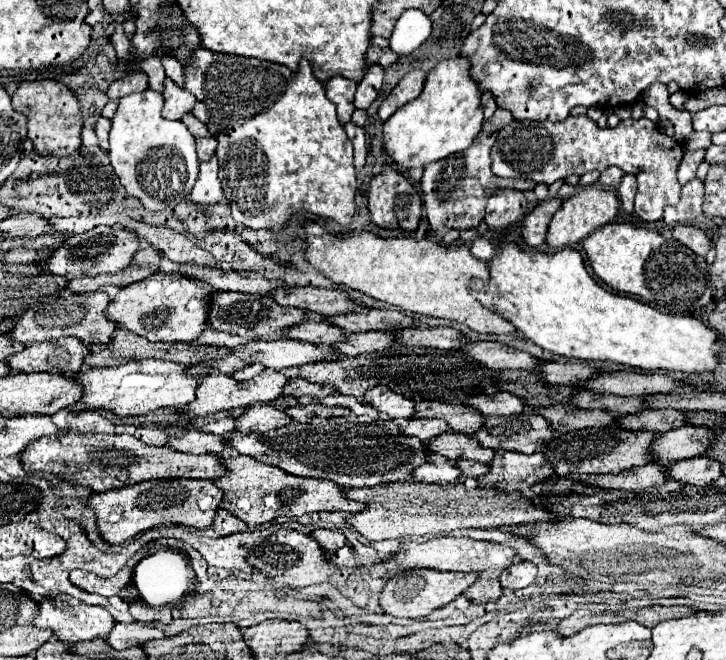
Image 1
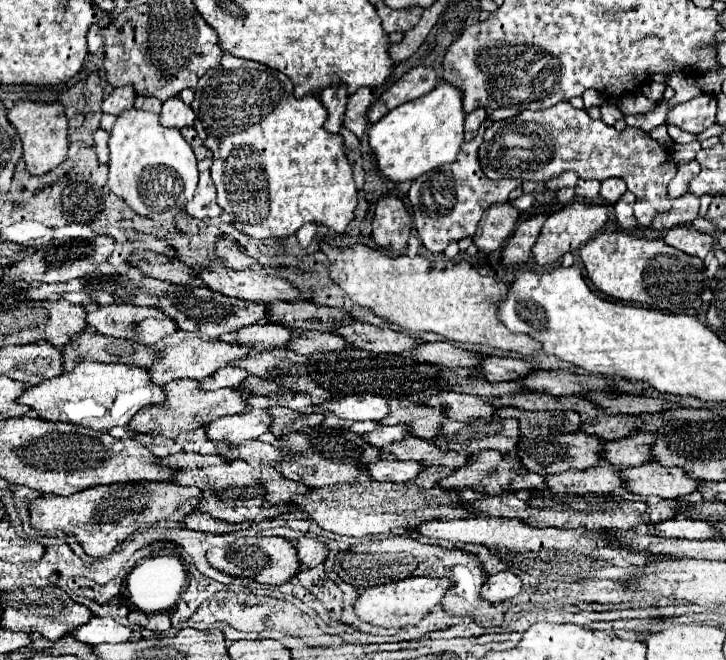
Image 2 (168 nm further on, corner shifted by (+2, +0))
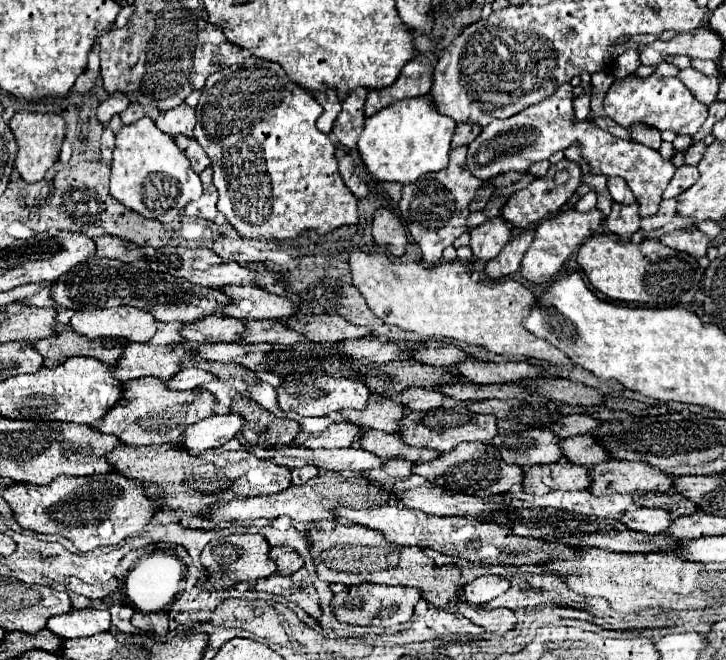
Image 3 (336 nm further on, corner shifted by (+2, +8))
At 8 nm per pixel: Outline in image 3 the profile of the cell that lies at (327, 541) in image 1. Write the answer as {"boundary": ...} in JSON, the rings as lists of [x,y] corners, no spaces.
{"boundary":[[[280,546],[280,548],[272,548],[270,556],[276,560],[278,564],[278,572],[280,574],[292,574],[298,568],[304,566],[304,558],[300,556],[300,552],[296,552],[290,546]]]}

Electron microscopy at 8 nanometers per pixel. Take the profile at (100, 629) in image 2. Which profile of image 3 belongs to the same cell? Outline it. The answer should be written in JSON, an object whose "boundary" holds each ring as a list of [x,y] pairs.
{"boundary":[[[84,608],[72,610],[62,616],[52,616],[46,624],[48,630],[58,634],[60,638],[80,638],[80,636],[94,636],[100,632],[108,632],[112,628],[110,612],[104,608]]]}

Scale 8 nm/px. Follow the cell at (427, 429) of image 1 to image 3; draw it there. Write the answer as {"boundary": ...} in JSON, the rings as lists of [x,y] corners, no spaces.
{"boundary":[[[338,422],[338,424],[332,424],[326,432],[310,436],[302,446],[306,448],[346,448],[358,442],[358,436],[362,436],[362,432],[366,430],[358,428],[358,424]]]}

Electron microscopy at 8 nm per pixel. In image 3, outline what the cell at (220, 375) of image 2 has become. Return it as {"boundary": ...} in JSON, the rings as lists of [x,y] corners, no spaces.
{"boundary":[[[182,368],[174,378],[170,378],[168,386],[170,388],[176,388],[176,390],[194,390],[194,388],[200,388],[202,384],[214,380],[216,376],[208,370],[200,370],[200,368]]]}

